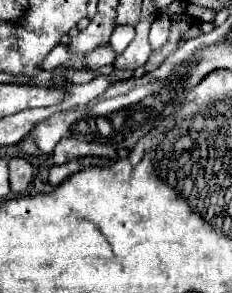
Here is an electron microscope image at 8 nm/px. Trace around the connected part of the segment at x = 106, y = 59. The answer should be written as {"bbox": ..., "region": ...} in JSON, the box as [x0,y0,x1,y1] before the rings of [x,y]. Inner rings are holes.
{"bbox":[85,46,115,70],"region":[[[101,46],[101,48],[93,50],[91,54],[87,54],[87,62],[85,62],[85,64],[87,64],[91,70],[99,70],[99,68],[103,68],[103,66],[107,66],[107,64],[113,64],[113,60],[115,60],[113,48],[111,48],[111,46]]]}

